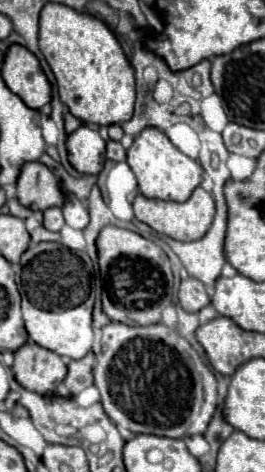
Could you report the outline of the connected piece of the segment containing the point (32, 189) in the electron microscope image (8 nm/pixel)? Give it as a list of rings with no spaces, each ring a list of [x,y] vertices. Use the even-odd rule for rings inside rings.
[[[26,162],[20,168],[16,182],[16,198],[22,206],[30,210],[46,210],[52,206],[62,206],[60,182],[56,176],[40,162]]]

